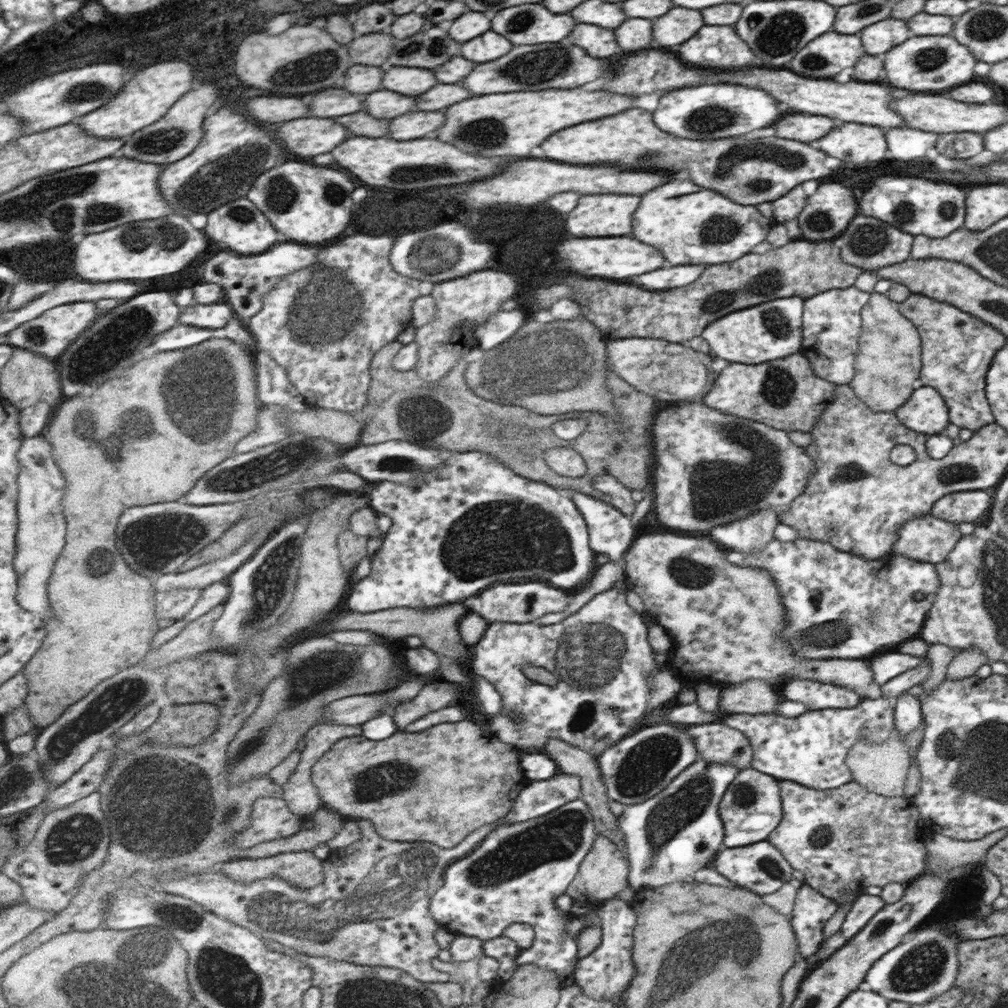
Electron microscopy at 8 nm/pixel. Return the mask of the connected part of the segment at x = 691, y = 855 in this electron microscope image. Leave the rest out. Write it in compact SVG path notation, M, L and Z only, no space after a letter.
M697 760L685 767L671 782L655 796L639 804L629 804L617 816L616 827L622 834L622 843L626 848L625 858L628 862L627 886L634 892L661 888L671 882L681 882L685 876L693 876L694 872L709 862L716 852L726 848L723 843L725 829L718 817L717 804L731 781L738 773L738 768L721 763L709 763Z

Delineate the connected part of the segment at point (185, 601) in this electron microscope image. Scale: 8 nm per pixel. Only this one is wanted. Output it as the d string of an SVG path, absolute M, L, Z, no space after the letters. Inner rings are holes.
M197 587L158 591L155 610L157 617L173 620L174 622L183 620L202 597L202 591Z

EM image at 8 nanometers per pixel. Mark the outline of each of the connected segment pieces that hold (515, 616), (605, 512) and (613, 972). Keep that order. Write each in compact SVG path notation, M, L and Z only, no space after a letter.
M523 582L523 584L497 584L495 588L487 588L487 592L479 594L481 608L479 615L487 623L531 623L543 616L543 614L565 612L569 596L563 590L541 586L541 582Z
M571 491L570 496L586 519L590 548L599 554L605 554L611 562L623 559L626 550L639 533L632 527L630 517L608 503L586 494Z
M613 897L592 905L594 912L600 918L598 927L598 941L595 950L587 956L577 960L574 967L573 983L581 985L581 991L589 997L601 1000L622 1001L623 994L635 976L636 968L633 964L632 944L635 913L627 902Z

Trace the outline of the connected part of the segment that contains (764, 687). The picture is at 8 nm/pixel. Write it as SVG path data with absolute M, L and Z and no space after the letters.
M758 679L747 680L737 687L720 690L718 708L727 714L769 714L779 704L772 686Z

